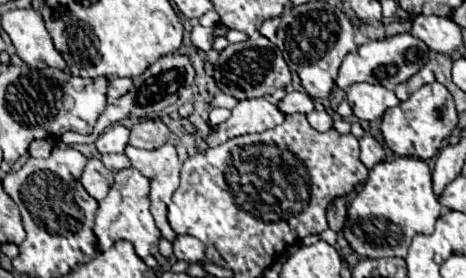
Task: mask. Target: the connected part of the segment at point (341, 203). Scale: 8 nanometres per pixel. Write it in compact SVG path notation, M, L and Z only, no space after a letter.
M345 199L333 201L331 207L327 209L329 229L333 229L333 231L339 233L343 229L343 225L345 225L345 217L347 217L347 203L345 203Z

